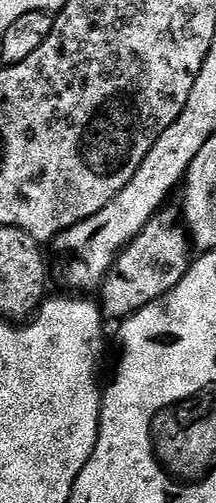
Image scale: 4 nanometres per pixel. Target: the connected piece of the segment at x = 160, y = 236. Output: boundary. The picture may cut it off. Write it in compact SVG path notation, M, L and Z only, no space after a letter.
M171 207L164 208L156 213L152 221L139 232L137 237L119 252L118 259L107 272L107 278L104 279L97 293L97 304L103 310L104 318L108 322L119 323L133 316L137 311L141 311L149 303L161 299L169 291L173 291L173 287L177 287L177 283L181 283L181 279L186 275L192 260L193 246L186 228L177 220L176 210L174 213Z

